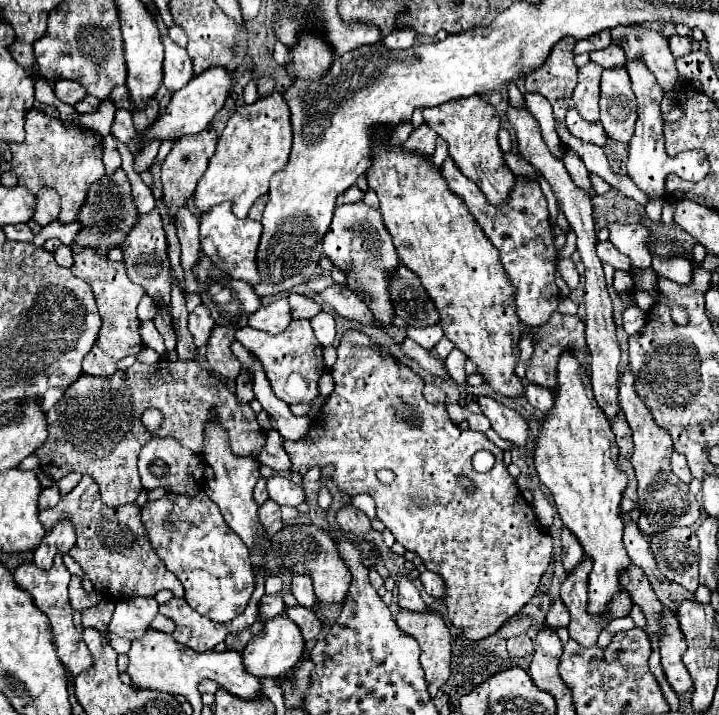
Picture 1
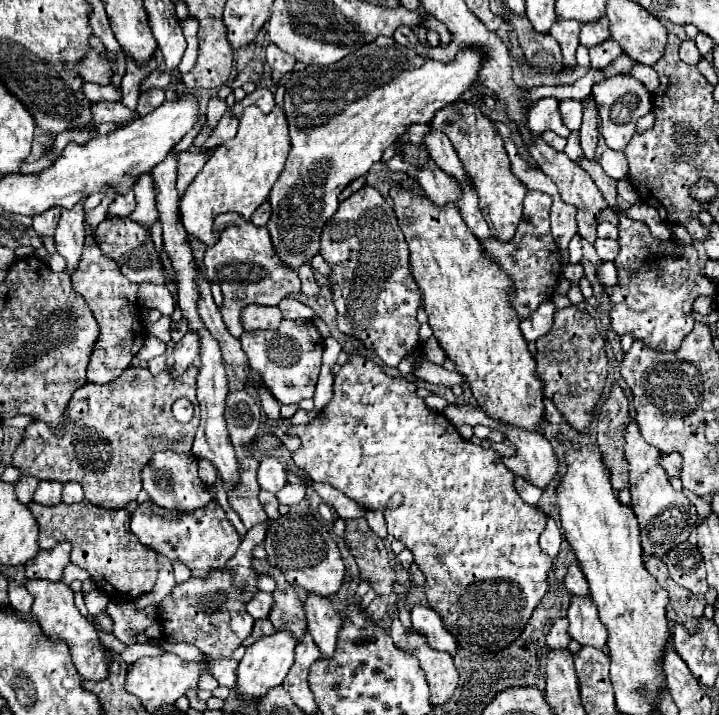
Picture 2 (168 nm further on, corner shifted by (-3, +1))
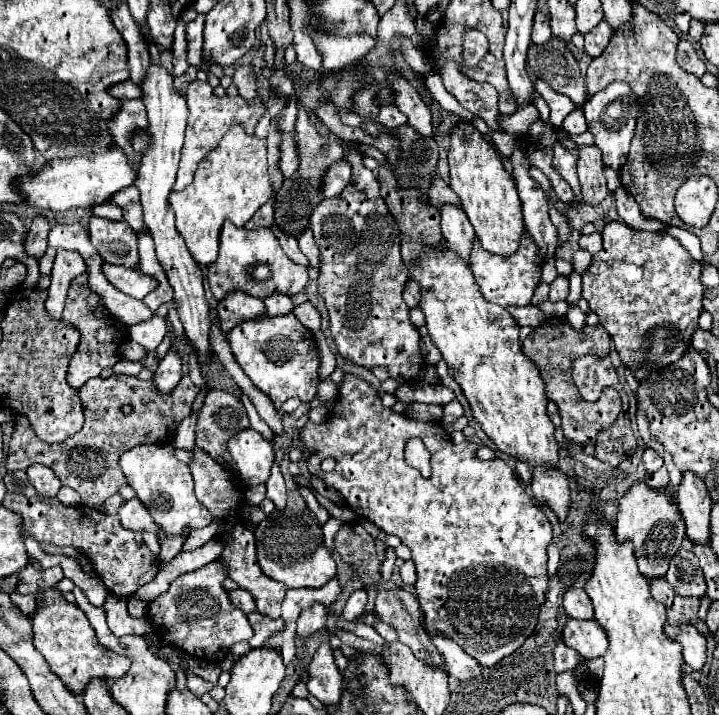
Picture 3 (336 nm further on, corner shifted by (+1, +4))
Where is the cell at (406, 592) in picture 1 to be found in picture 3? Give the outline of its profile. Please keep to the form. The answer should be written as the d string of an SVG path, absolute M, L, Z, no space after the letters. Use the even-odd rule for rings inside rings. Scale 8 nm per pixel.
M430 637L432 643L438 647L438 651L444 655L446 671L456 681L470 681L482 673L482 667L476 659L472 659L468 653L464 653L452 639L448 637Z

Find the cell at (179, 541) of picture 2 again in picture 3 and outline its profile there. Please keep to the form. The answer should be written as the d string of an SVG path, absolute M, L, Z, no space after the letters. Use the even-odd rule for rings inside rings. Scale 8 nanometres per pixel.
M136 497L120 505L118 519L120 519L120 523L122 523L124 529L132 529L132 531L152 531L152 533L158 533L160 531L160 527L152 521L150 513L142 507L142 501L136 499Z

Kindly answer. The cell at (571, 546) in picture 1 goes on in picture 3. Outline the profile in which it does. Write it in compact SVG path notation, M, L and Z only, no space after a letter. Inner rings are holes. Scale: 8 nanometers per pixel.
M568 589L564 593L564 609L566 609L566 615L572 619L592 619L594 617L592 601L584 589Z

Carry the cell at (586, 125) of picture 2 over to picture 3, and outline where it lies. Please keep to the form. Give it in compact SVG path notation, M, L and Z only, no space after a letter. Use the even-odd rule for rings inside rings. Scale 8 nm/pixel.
M582 145L580 147L578 179L580 179L582 203L598 205L608 197L610 191L606 187L602 153L600 153L600 149L594 149L594 145Z

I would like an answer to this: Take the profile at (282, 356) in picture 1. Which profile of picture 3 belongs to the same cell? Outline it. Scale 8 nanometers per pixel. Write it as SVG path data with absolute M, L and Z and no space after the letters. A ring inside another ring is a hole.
M286 313L280 317L258 317L248 319L226 335L232 353L242 367L242 371L250 377L250 381L266 393L274 407L280 409L282 403L290 397L298 397L300 401L312 401L318 389L318 347L314 333L308 331L294 313Z

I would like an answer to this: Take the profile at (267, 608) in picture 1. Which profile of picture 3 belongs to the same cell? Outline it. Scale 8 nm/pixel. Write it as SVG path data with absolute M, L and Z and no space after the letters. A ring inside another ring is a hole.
M234 589L234 591L228 591L228 593L230 593L232 605L238 607L238 609L242 609L246 615L252 613L252 611L256 611L254 597L252 597L248 591L244 591L244 589Z

